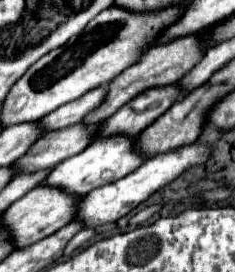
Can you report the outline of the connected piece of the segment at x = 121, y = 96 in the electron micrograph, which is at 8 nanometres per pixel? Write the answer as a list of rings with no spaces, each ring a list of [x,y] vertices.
[[[187,35],[187,37],[179,37],[173,43],[167,43],[163,47],[153,47],[149,51],[145,51],[145,55],[141,55],[141,59],[137,59],[137,63],[133,63],[131,67],[127,67],[125,71],[121,71],[121,75],[117,75],[109,85],[107,85],[107,95],[101,101],[101,107],[97,107],[97,111],[91,111],[83,123],[101,123],[105,119],[109,119],[109,115],[117,113],[125,103],[129,103],[131,99],[135,99],[135,95],[141,95],[147,89],[153,87],[165,87],[165,85],[173,85],[177,79],[181,79],[185,75],[185,71],[189,71],[189,67],[193,67],[201,57],[203,57],[203,49],[201,49],[201,35]]]

